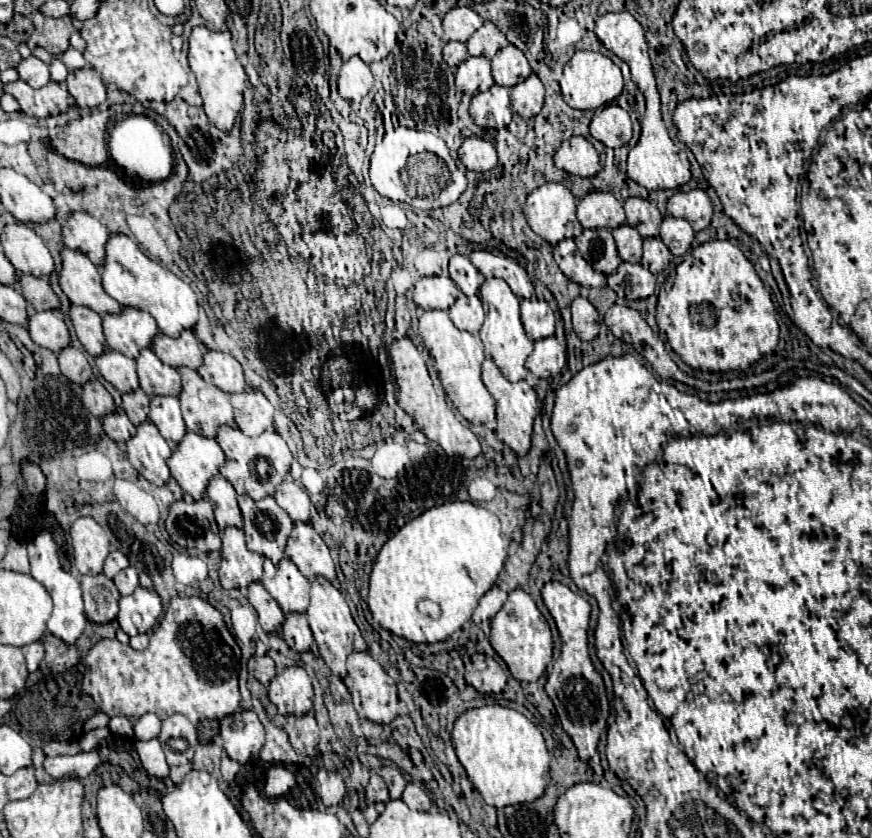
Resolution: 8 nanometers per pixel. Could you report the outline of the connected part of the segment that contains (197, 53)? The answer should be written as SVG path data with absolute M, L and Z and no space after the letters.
M196 26L190 34L190 52L188 62L192 72L196 74L200 96L204 100L204 112L210 118L210 122L220 128L222 132L230 132L236 116L243 108L243 92L246 88L246 72L242 64L238 62L230 32L212 32L206 26Z

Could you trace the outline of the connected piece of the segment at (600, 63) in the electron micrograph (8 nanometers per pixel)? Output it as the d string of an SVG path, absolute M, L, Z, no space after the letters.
M576 52L570 62L564 66L564 76L560 88L568 106L578 110L596 110L604 104L614 102L622 92L622 72L620 68L604 54L596 52Z

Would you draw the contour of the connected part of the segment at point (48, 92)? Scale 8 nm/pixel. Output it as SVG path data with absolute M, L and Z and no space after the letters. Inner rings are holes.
M18 80L18 82L4 86L4 92L12 94L18 100L20 110L34 118L62 114L70 106L66 86L58 82L48 82L44 88L36 90L36 88L30 88L26 82Z

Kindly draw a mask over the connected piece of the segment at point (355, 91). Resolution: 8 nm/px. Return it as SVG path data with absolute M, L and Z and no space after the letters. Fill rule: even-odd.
M350 58L344 62L340 76L338 76L338 92L346 100L360 100L364 98L374 84L370 68L358 58Z

